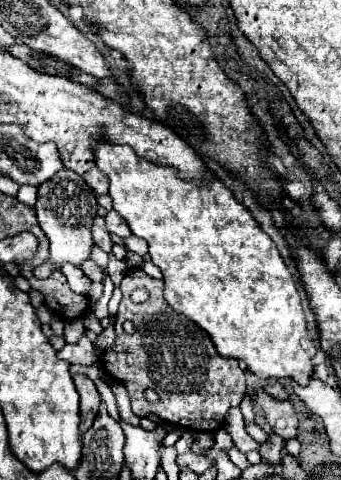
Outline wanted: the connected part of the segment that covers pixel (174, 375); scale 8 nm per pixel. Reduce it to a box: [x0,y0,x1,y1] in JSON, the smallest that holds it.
[99,268,245,432]

